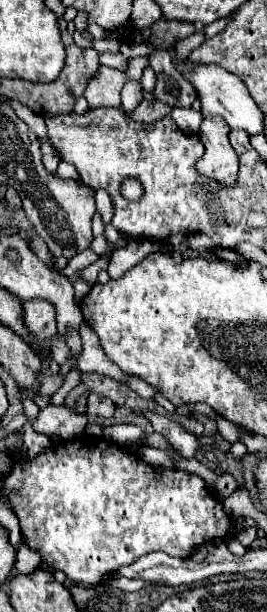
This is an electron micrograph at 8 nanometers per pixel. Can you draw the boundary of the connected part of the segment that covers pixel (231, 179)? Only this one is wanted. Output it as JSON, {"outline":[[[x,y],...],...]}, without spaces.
{"outline":[[[221,118],[203,120],[199,128],[199,138],[205,146],[205,154],[197,162],[197,174],[207,176],[209,180],[227,182],[227,186],[235,186],[239,174],[239,158],[235,150],[229,146],[229,128]]]}

